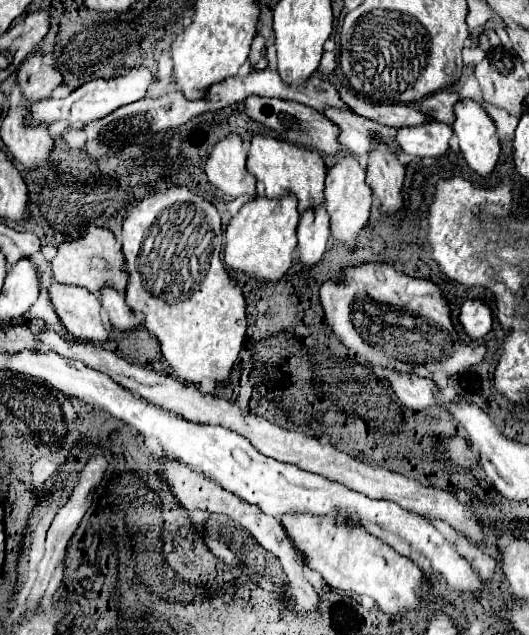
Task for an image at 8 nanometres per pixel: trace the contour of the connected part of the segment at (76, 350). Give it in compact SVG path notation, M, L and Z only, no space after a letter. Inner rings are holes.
M41 328L39 334L35 334L35 338L41 344L47 344L57 354L61 354L65 358L79 360L79 362L87 364L89 368L111 376L123 388L135 392L137 396L143 396L145 400L153 402L155 406L163 408L163 410L175 412L177 416L183 416L185 420L193 420L197 424L217 424L217 426L223 426L227 430L233 430L233 432L245 436L247 440L251 440L251 444L259 452L263 452L265 456L271 456L273 460L281 460L285 464L299 466L305 472L313 472L313 474L319 474L319 476L323 476L327 480L341 482L347 488L357 490L357 492L361 492L361 494L365 494L369 498L391 500L391 502L399 504L401 508L411 510L411 512L421 514L421 516L427 516L431 520L439 518L439 520L447 522L449 526L453 526L463 536L467 536L467 538L471 538L471 540L475 540L479 544L483 540L481 528L479 528L479 524L477 524L477 520L473 516L473 506L469 506L467 502L459 500L449 490L429 488L429 486L423 486L417 480L411 480L411 478L401 476L397 472L391 472L391 470L385 470L385 468L379 468L379 466L367 466L367 464L351 458L349 454L339 452L333 446L321 446L315 438L309 438L307 434L289 432L285 428L279 428L279 426L271 424L269 420L265 420L261 416L245 414L245 412L241 412L241 408L237 404L227 402L227 400L223 400L219 396L213 396L213 394L203 394L193 384L185 384L185 382L181 382L177 378L161 376L161 374L157 374L157 372L153 372L149 368L143 368L143 366L137 366L137 364L129 364L127 360L123 360L115 352L105 350L103 346L91 344L91 342L81 342L81 340L69 340L69 338L65 340L63 334L55 332L55 330L49 330L49 328Z

